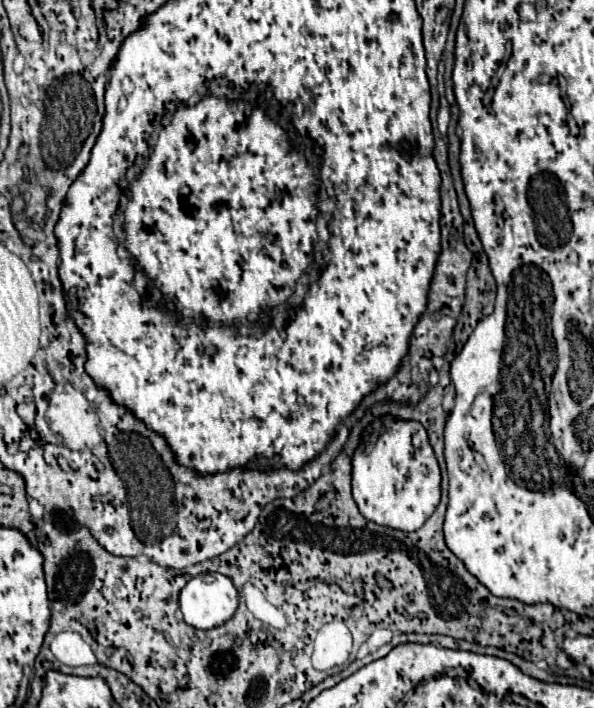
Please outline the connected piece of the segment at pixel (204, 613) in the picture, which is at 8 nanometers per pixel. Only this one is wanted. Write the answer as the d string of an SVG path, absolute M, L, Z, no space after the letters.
M218 572L194 576L180 592L180 610L184 614L184 622L198 630L210 630L222 626L224 622L228 622L228 618L232 618L236 608L238 608L238 590L234 588L228 576L222 576Z

